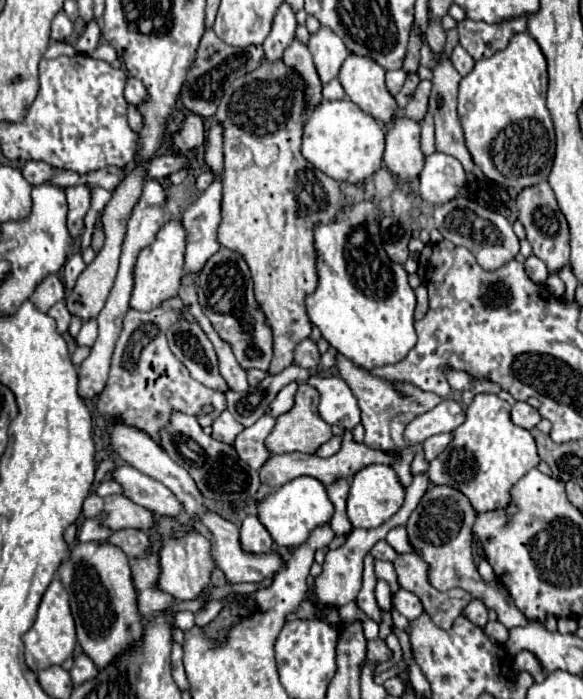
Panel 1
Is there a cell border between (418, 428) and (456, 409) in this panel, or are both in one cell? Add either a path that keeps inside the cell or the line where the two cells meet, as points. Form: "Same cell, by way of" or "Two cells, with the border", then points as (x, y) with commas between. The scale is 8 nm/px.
Same cell, by way of (446, 403)

